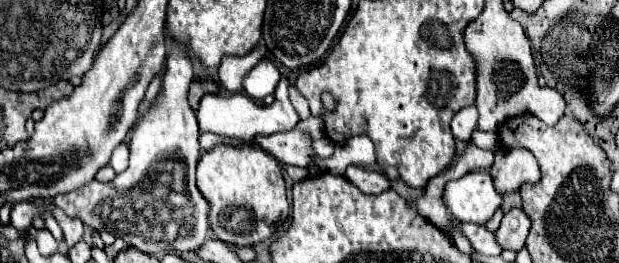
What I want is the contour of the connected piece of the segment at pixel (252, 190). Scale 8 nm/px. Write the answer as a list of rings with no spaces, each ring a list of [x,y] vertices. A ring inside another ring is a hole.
[[[217,145],[203,153],[197,165],[197,187],[211,205],[209,221],[213,233],[233,247],[255,245],[269,239],[275,227],[289,215],[281,165],[269,153],[257,149],[257,145]]]

